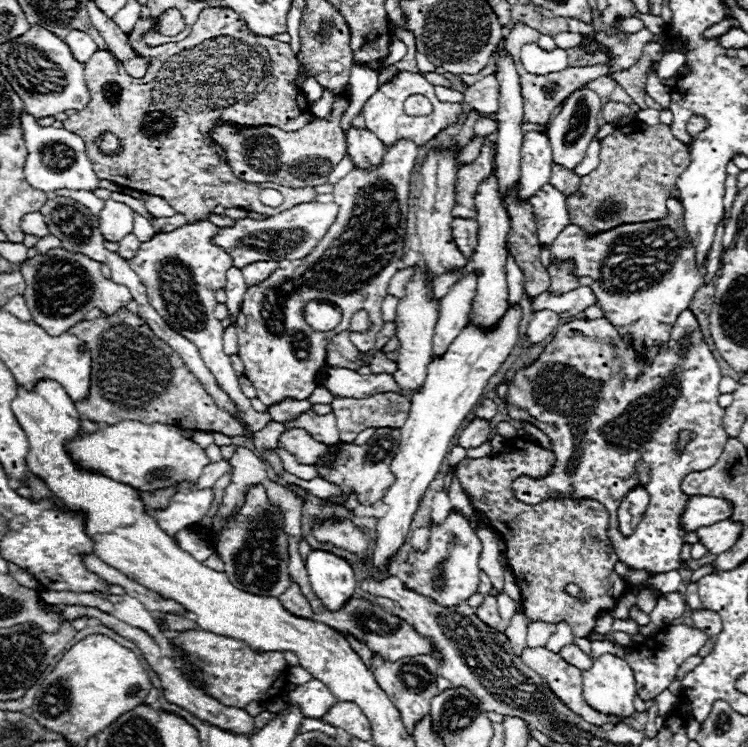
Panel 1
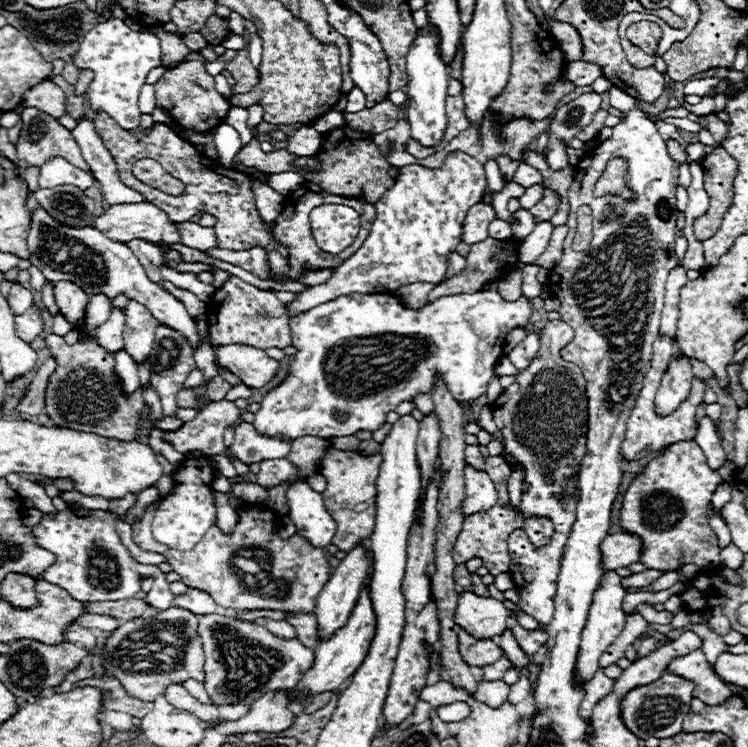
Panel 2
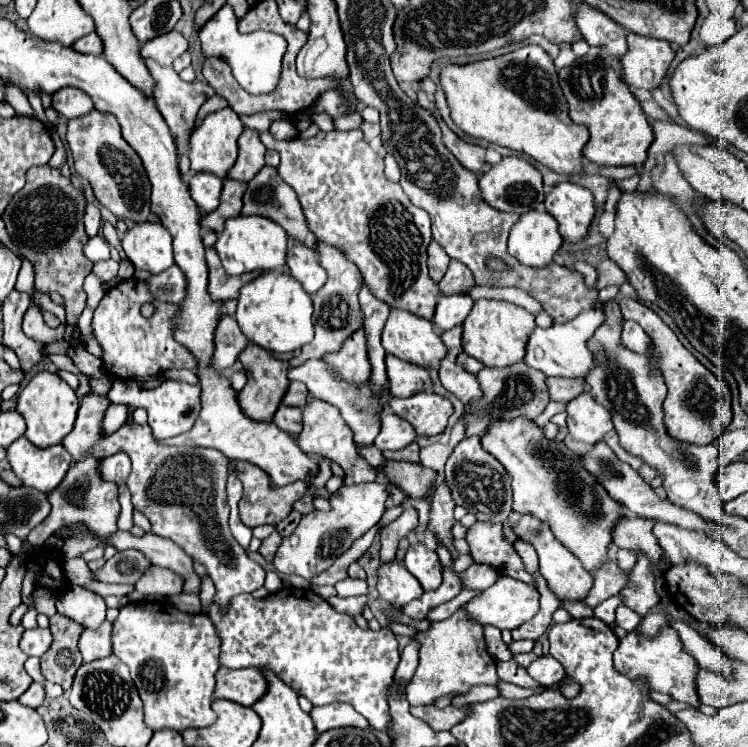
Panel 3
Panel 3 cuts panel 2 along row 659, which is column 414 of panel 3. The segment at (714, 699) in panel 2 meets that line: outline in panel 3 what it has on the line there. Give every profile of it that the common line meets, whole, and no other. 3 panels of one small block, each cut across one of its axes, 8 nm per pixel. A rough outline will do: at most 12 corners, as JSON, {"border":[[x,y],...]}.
{"border":[[458,608],[418,632],[412,706],[496,686],[482,626]]}

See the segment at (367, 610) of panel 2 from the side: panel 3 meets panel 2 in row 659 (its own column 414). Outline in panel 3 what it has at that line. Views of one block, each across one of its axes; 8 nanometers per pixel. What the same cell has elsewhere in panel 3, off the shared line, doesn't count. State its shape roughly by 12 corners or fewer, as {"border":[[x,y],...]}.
{"border":[[396,308],[386,320],[388,354],[438,366],[446,346],[426,318]]}

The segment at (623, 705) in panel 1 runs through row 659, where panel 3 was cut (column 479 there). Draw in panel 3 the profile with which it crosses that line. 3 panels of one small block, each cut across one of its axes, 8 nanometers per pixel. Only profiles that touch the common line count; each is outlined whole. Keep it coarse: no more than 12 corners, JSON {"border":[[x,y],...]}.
{"border":[[510,576],[466,604],[480,624],[514,630],[540,610],[536,586]]}

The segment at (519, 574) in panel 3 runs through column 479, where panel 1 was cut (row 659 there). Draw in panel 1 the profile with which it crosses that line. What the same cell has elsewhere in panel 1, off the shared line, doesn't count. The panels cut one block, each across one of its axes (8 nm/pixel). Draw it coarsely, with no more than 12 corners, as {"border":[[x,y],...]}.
{"border":[[526,648],[522,662],[584,720],[618,724],[582,698],[582,672],[544,648]]}

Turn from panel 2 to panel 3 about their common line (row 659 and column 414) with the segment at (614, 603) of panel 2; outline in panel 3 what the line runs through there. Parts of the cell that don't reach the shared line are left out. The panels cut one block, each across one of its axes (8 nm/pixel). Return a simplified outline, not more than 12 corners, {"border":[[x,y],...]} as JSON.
{"border":[[398,562],[378,568],[380,598],[396,608],[422,596]]}

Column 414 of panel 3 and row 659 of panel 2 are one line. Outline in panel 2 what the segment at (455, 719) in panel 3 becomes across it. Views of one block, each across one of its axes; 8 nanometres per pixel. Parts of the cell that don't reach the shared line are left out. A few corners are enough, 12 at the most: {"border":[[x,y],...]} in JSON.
{"border":[[690,624],[702,638],[702,652],[708,664],[714,664],[726,652],[722,636],[708,624]]}

